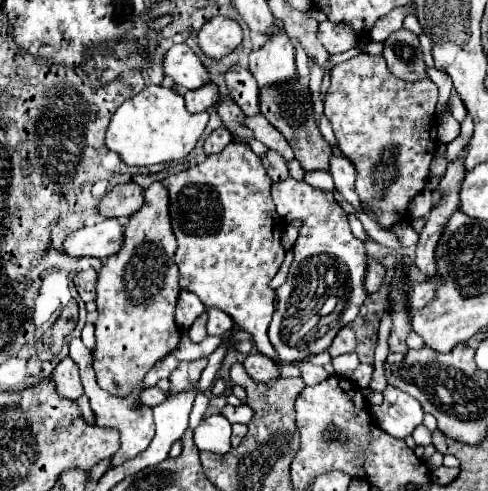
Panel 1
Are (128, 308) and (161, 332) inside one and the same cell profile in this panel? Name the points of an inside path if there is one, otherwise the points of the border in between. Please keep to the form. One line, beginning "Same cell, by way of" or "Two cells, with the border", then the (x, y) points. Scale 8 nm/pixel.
Same cell, by way of (146, 318)

